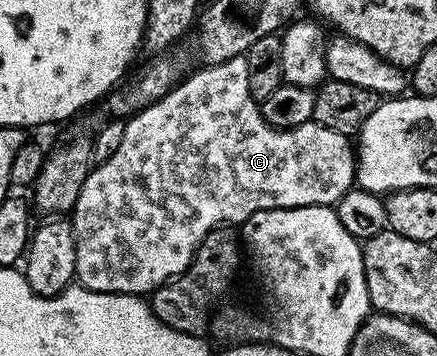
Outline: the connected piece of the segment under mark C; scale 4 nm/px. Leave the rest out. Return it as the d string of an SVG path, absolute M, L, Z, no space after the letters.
M236 56L227 62L198 67L194 76L186 75L173 87L165 97L159 98L151 106L141 109L134 116L125 120L123 140L115 154L106 161L98 163L89 173L87 182L83 182L83 190L75 202L71 213L73 237L75 238L75 277L76 283L83 288L96 292L118 292L124 296L144 297L151 294L162 284L168 284L176 276L187 270L193 260L197 248L207 238L213 228L240 226L251 214L259 210L275 210L276 208L302 208L303 206L336 205L344 192L348 192L355 184L355 144L352 139L335 130L327 130L320 126L304 128L272 128L263 118L261 105L251 98L251 90L247 86L247 62L244 56Z

